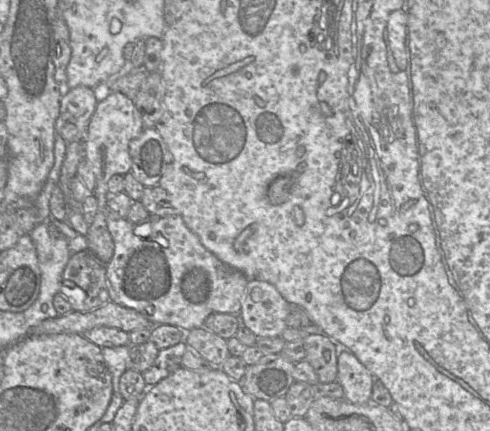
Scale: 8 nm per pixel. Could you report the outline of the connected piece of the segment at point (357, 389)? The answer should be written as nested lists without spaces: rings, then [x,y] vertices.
[[[350,350],[338,355],[336,382],[342,386],[345,400],[357,405],[370,401],[374,377]]]

